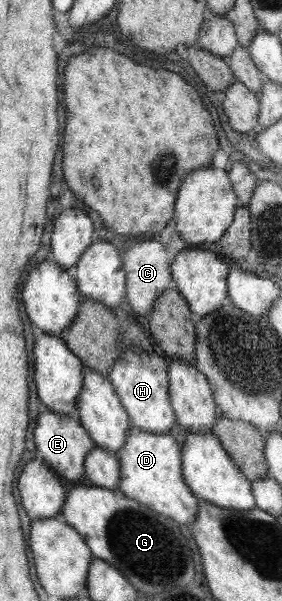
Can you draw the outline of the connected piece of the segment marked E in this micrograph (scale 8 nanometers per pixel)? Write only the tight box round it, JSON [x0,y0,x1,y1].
[32,408,96,485]

